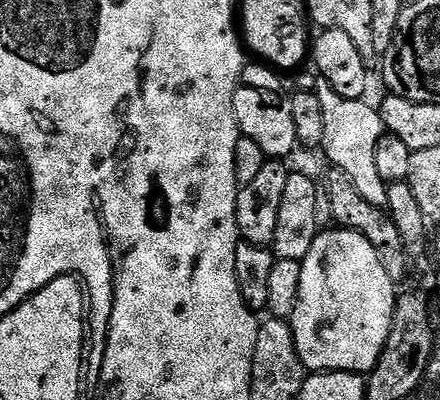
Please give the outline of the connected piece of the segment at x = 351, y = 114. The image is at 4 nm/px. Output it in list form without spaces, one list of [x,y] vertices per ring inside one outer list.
[[[325,80],[318,82],[317,92],[321,99],[321,112],[325,114],[325,139],[321,146],[322,152],[327,152],[327,157],[331,160],[330,164],[342,171],[349,179],[349,183],[353,183],[353,187],[357,187],[358,193],[364,199],[380,207],[386,206],[388,182],[383,181],[381,175],[377,175],[377,162],[374,161],[377,155],[377,143],[385,132],[382,112],[376,106],[374,109],[373,106],[367,105],[366,100],[341,99],[341,95],[337,95],[337,91],[333,91]]]

